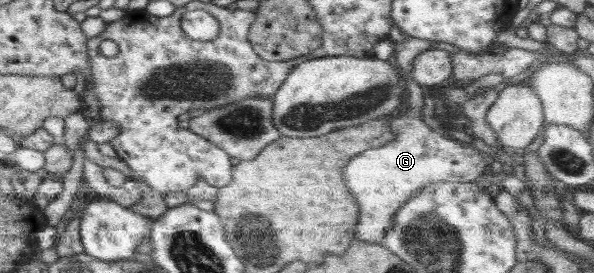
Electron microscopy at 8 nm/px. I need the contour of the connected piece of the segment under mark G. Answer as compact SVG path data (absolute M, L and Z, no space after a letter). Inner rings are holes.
M389 36L387 39L394 44L396 62L406 77L405 88L410 94L410 110L392 119L392 130L396 132L392 141L380 148L362 151L362 154L354 156L342 168L344 184L359 209L355 239L380 244L385 231L391 228L392 216L402 207L402 204L416 196L420 189L430 183L442 181L470 183L477 175L484 172L488 164L484 160L484 154L474 146L464 144L452 136L449 138L439 130L432 130L420 118L416 118L414 108L422 107L424 96L421 87L412 80L412 62L419 51L424 52L432 48L436 40L422 38L417 41L414 37L409 37L400 42Z

